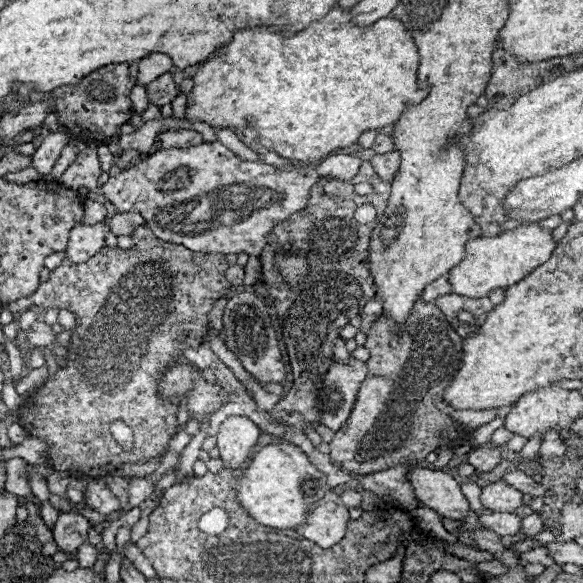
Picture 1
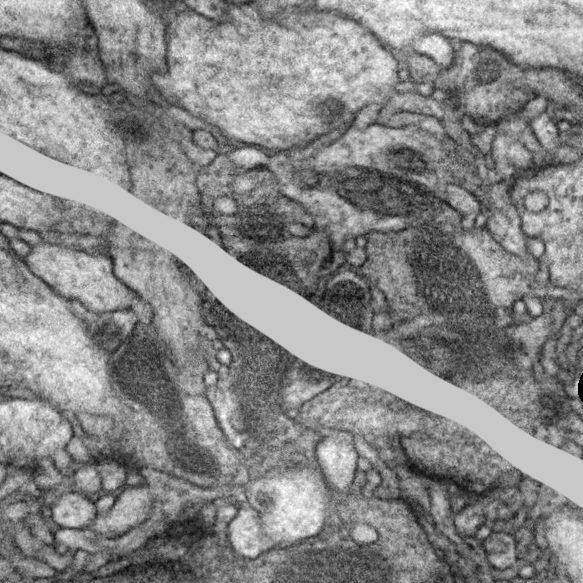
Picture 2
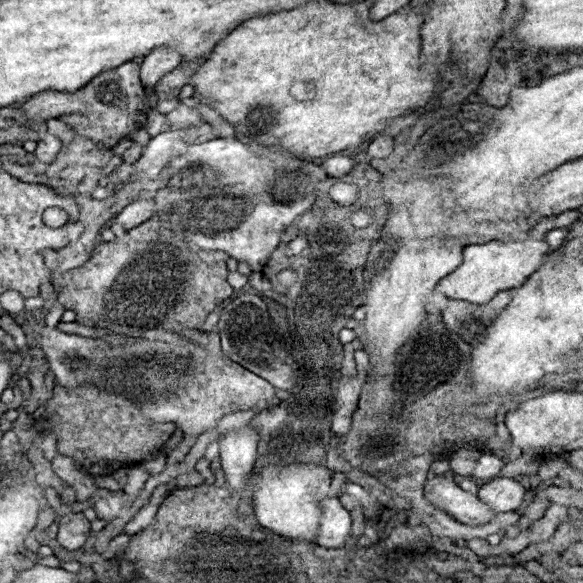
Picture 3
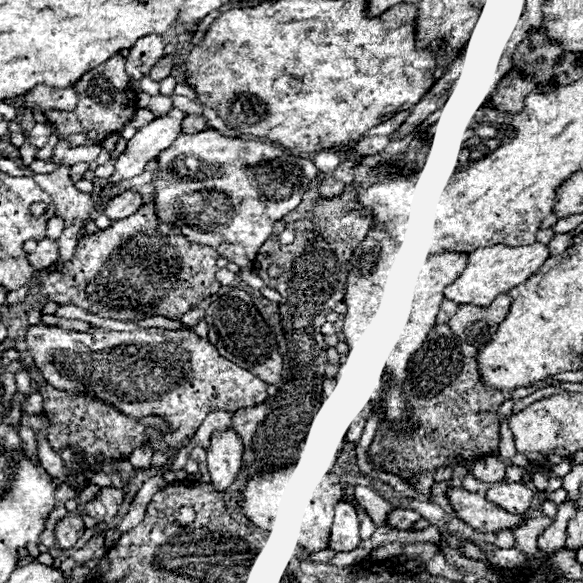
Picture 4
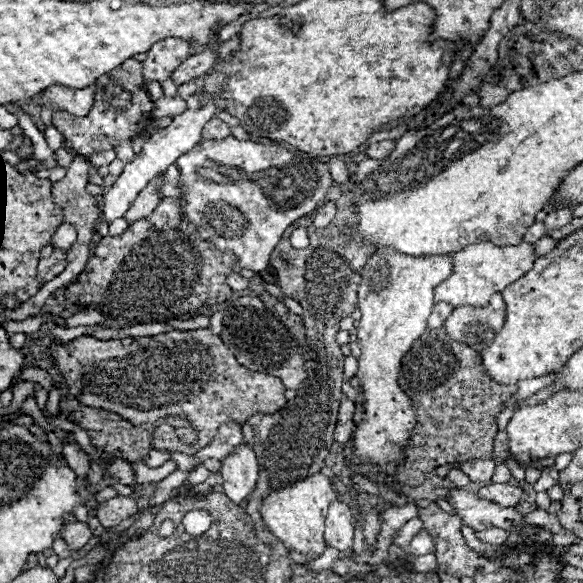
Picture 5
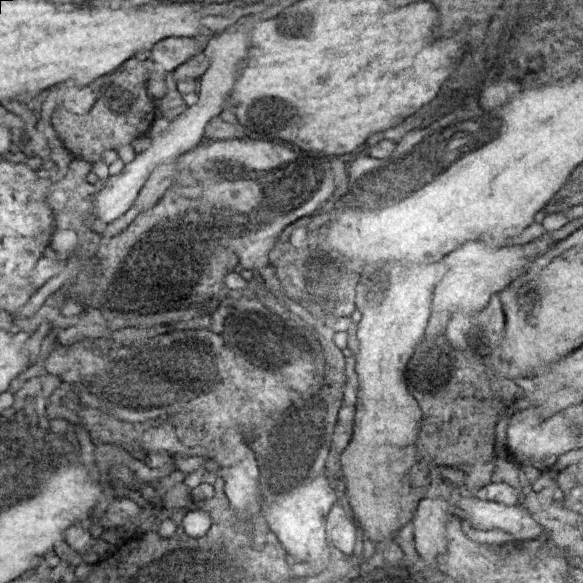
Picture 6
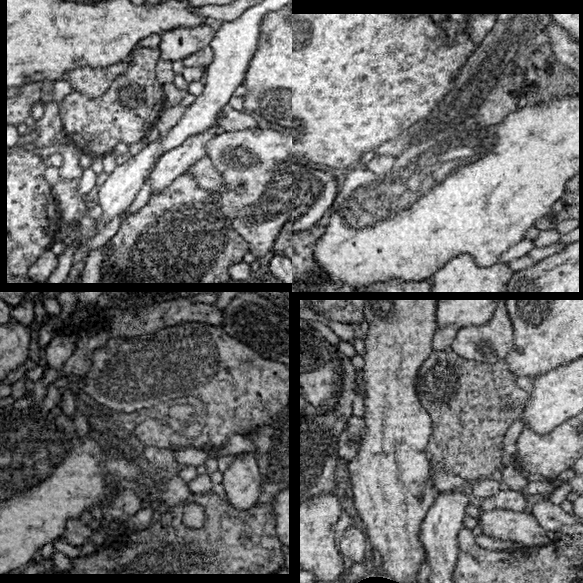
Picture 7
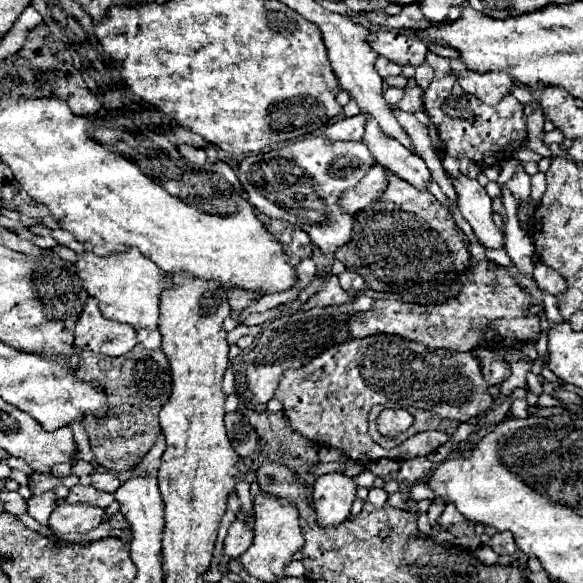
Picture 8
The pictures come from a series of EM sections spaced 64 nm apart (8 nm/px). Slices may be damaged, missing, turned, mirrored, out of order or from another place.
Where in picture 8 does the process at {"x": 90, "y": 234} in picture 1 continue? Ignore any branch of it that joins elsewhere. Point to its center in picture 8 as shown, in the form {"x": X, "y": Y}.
{"x": 548, "y": 281}

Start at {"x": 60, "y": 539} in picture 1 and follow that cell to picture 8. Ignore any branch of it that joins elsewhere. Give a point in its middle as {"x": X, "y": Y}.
{"x": 503, "y": 543}

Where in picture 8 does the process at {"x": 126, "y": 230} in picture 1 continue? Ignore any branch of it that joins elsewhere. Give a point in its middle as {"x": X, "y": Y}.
{"x": 411, "y": 169}

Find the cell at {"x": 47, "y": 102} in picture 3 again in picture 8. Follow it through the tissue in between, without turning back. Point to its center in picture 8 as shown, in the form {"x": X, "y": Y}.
{"x": 491, "y": 87}

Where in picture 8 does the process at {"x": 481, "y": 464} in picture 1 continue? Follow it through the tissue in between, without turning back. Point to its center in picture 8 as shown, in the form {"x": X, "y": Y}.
{"x": 105, "y": 482}

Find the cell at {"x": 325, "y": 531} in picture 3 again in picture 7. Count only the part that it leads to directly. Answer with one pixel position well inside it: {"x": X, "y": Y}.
{"x": 352, "y": 542}

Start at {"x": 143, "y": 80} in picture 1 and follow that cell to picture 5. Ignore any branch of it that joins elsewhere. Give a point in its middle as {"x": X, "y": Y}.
{"x": 168, "y": 55}

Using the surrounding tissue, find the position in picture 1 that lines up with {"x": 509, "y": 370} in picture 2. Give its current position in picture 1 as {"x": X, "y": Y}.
{"x": 78, "y": 380}

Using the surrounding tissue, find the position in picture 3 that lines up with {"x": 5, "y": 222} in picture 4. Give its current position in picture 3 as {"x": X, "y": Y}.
{"x": 21, "y": 228}

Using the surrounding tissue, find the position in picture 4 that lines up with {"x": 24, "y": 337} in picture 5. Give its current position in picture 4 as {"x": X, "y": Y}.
{"x": 6, "y": 330}

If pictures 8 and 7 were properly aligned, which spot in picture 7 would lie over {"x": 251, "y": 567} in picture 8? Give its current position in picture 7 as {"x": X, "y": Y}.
{"x": 339, "y": 575}

